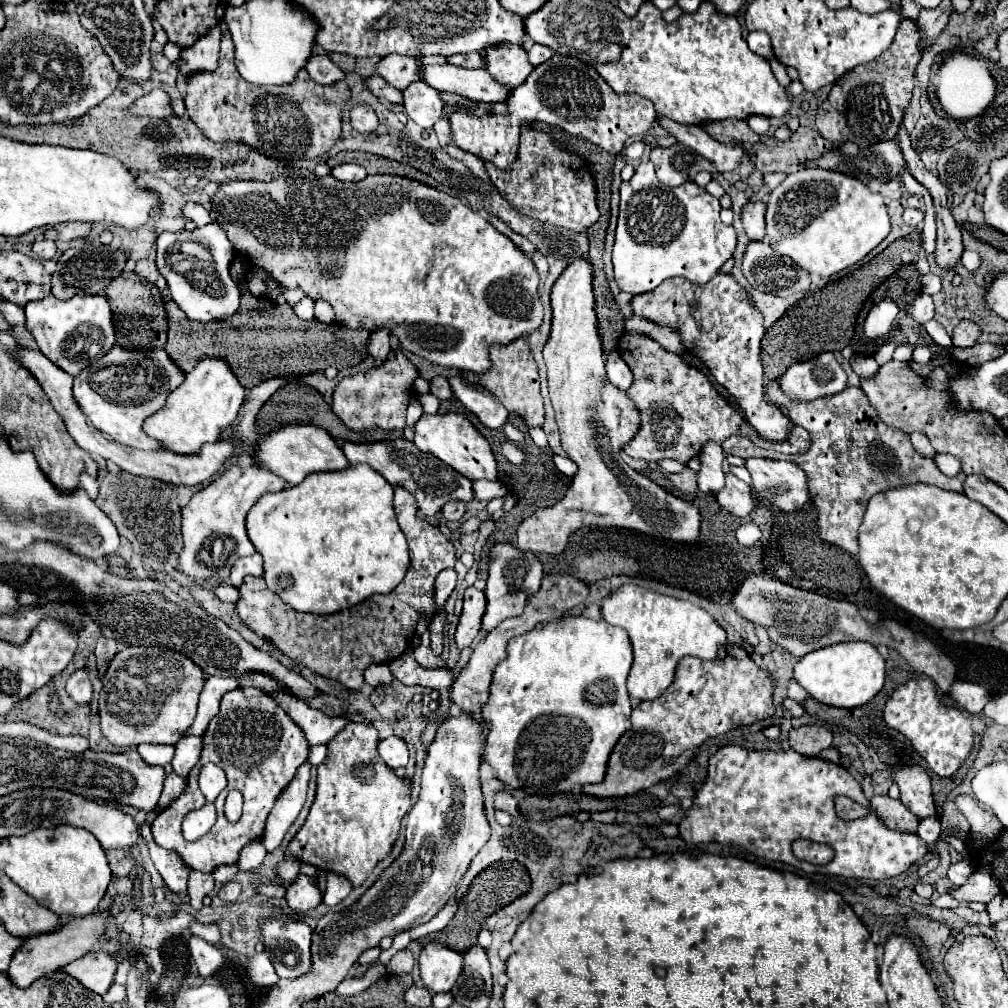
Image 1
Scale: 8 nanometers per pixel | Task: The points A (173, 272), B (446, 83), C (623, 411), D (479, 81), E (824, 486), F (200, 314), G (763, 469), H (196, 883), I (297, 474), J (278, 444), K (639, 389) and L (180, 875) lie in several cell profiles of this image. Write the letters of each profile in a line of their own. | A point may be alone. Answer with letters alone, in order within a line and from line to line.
A F
B D
C
E
G
H
I J
K
L

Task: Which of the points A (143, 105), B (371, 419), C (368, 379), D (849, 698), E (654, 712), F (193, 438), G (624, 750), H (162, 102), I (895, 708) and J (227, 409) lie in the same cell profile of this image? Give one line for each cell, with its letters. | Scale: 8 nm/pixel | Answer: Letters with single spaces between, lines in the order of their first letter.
A H
B C
D
E G
F J
I

